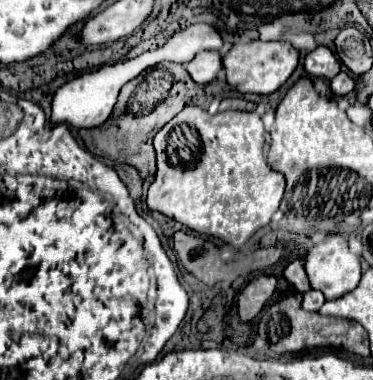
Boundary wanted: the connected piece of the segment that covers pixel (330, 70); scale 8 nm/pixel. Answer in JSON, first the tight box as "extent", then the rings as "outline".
{"extent":[305,47,341,79],"outline":[[[317,47],[305,57],[305,71],[309,77],[327,77],[333,79],[341,71],[339,59],[331,53],[329,47]]]}

